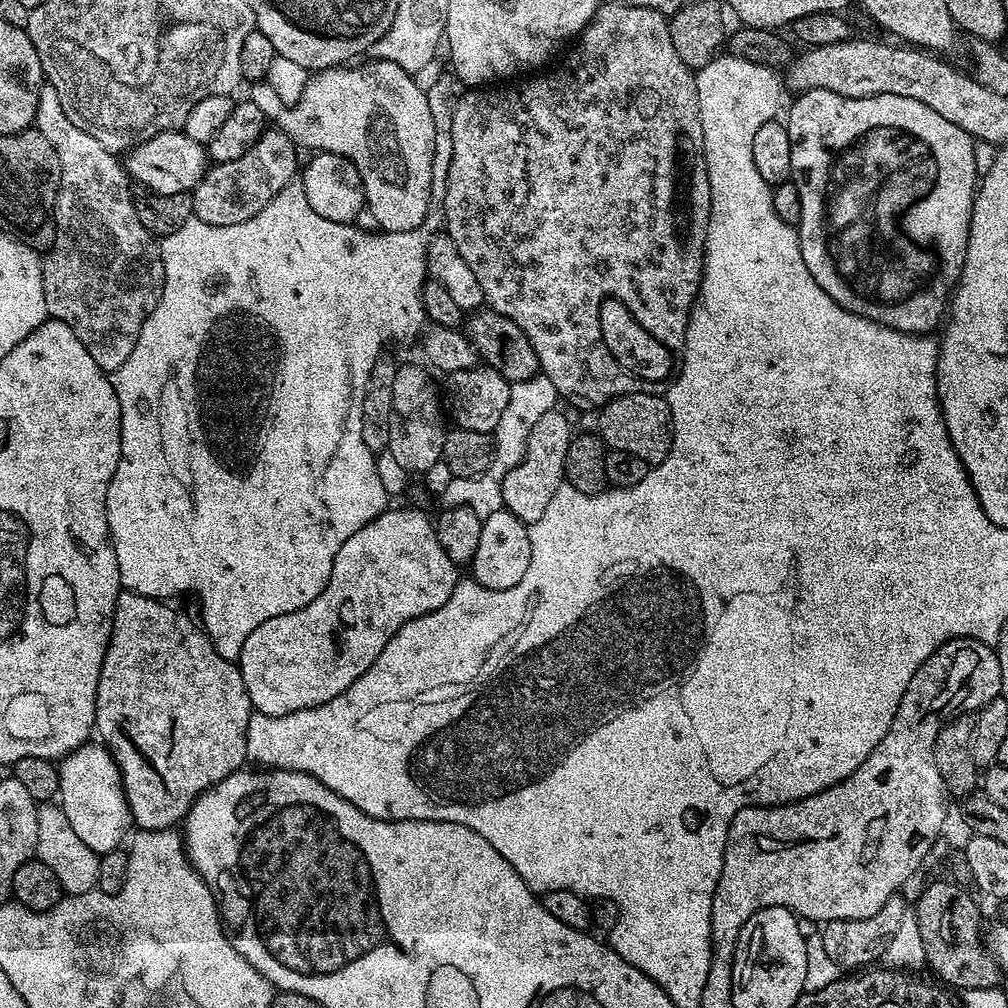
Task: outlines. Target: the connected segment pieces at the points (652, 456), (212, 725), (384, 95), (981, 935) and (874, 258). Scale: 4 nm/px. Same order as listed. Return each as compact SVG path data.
M655 391L626 394L614 398L599 409L600 429L598 435L609 449L624 451L626 455L636 455L650 466L655 466L667 458L672 450L672 415L667 399L655 396Z
M121 591L118 602L114 606L112 619L112 633L106 650L106 658L102 662L102 674L98 678L98 694L96 695L96 726L95 731L108 753L120 771L124 783L124 797L128 803L130 820L137 829L146 832L166 832L175 829L192 809L192 803L203 792L214 788L222 778L241 771L248 760L246 750L246 726L250 722L254 711L250 702L250 694L246 694L246 682L242 682L239 667L233 661L222 658L214 650L210 638L205 634L203 627L195 619L192 620L184 612L175 612L171 603L155 600L137 592Z
M369 59L366 64L361 62L353 63L351 66L337 66L335 68L322 68L315 74L309 75L308 84L302 90L296 104L287 109L284 116L282 130L290 137L301 149L312 148L313 153L329 152L338 154L342 158L349 160L358 170L362 178L364 187L364 202L366 205L367 215L372 215L376 219L375 227L386 232L397 232L398 230L414 230L423 224L428 217L432 200L432 183L434 177L431 174L431 158L434 154L434 123L430 114L430 107L427 106L427 94L425 89L416 83L415 75L408 73L401 66L395 65L392 61Z
M944 878L926 885L921 892L916 908L914 904L914 915L922 932L924 958L927 967L936 971L935 979L949 989L994 988L1002 980L1000 968L985 947L985 933L980 930L980 908L968 891L967 887Z
M815 88L809 92L799 93L795 99L786 117L786 123L790 134L791 183L795 184L798 190L798 202L802 202L802 218L798 231L802 262L806 262L806 270L814 274L814 282L818 282L818 286L822 286L822 290L826 290L826 294L830 294L830 298L834 298L834 302L838 302L838 306L842 306L847 312L885 324L899 332L935 333L935 328L937 327L937 331L945 319L950 297L960 282L968 249L972 201L976 198L978 187L975 148L977 145L973 137L968 136L966 130L954 126L954 122L946 122L946 118L930 110L930 106L914 98L902 98L898 94L850 98L842 94L834 94L825 88Z

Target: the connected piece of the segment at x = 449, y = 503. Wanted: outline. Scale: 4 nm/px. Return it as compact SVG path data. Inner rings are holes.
M537 374L526 378L526 382L510 384L510 400L506 405L506 410L502 413L502 418L498 421L498 426L494 431L494 451L490 466L480 476L470 478L454 478L446 490L438 494L441 509L453 508L454 506L466 506L474 510L474 514L486 517L504 508L502 502L502 478L518 466L518 462L524 456L526 442L530 438L530 430L542 414L553 411L557 407L558 397L554 390L554 382L546 378L543 374Z

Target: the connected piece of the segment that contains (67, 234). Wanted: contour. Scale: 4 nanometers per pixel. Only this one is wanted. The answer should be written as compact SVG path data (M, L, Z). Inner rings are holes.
M51 86L41 88L38 94L34 128L46 138L46 142L50 142L50 146L54 146L61 163L60 185L52 207L56 237L42 260L46 310L51 319L66 322L70 330L78 334L82 346L90 350L90 358L94 358L104 372L111 374L130 358L130 350L134 350L134 342L138 342L146 318L150 318L154 306L158 306L158 298L162 298L164 267L160 245L157 237L148 232L138 218L136 200L128 189L130 177L121 161L119 164L116 161L119 159L109 148L102 146L98 138L90 138L86 130L78 130L78 126L66 118L66 110L62 110L62 102L58 102L58 90Z

